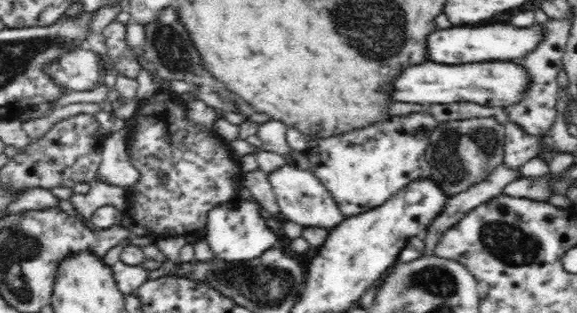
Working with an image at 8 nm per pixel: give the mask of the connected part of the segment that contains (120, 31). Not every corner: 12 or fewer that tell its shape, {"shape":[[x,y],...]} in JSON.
{"shape":[[123,23],[105,27],[107,55],[120,76],[136,79],[142,66],[126,43]]}

